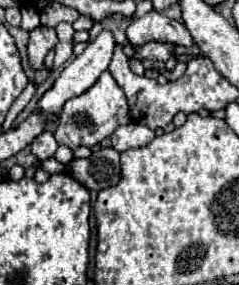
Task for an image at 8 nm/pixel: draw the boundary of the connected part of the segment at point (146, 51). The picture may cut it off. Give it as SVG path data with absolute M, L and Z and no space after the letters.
M148 42L140 48L136 48L136 58L146 58L146 60L162 60L166 62L174 54L174 44L170 42Z

